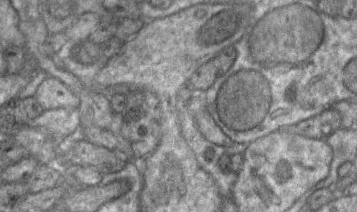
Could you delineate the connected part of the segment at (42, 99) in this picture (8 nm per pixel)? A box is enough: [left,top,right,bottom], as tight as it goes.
[34,76,79,111]

